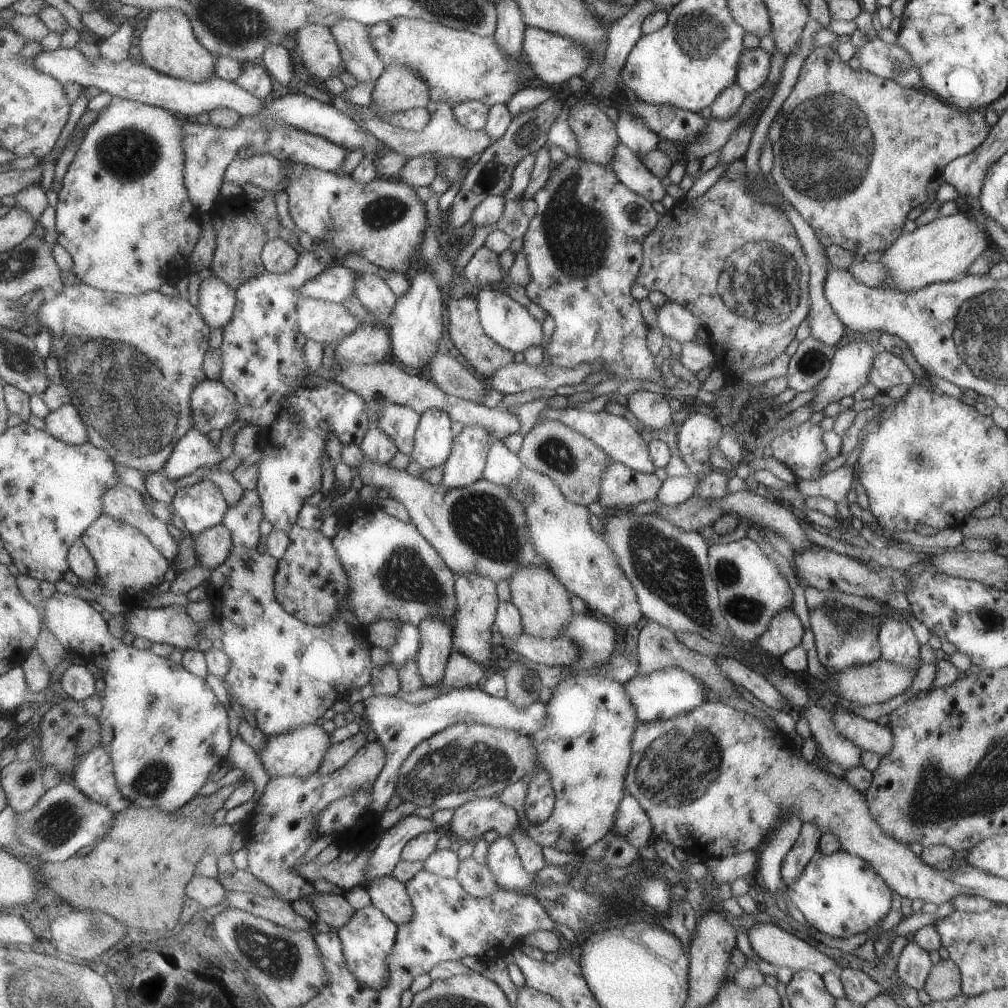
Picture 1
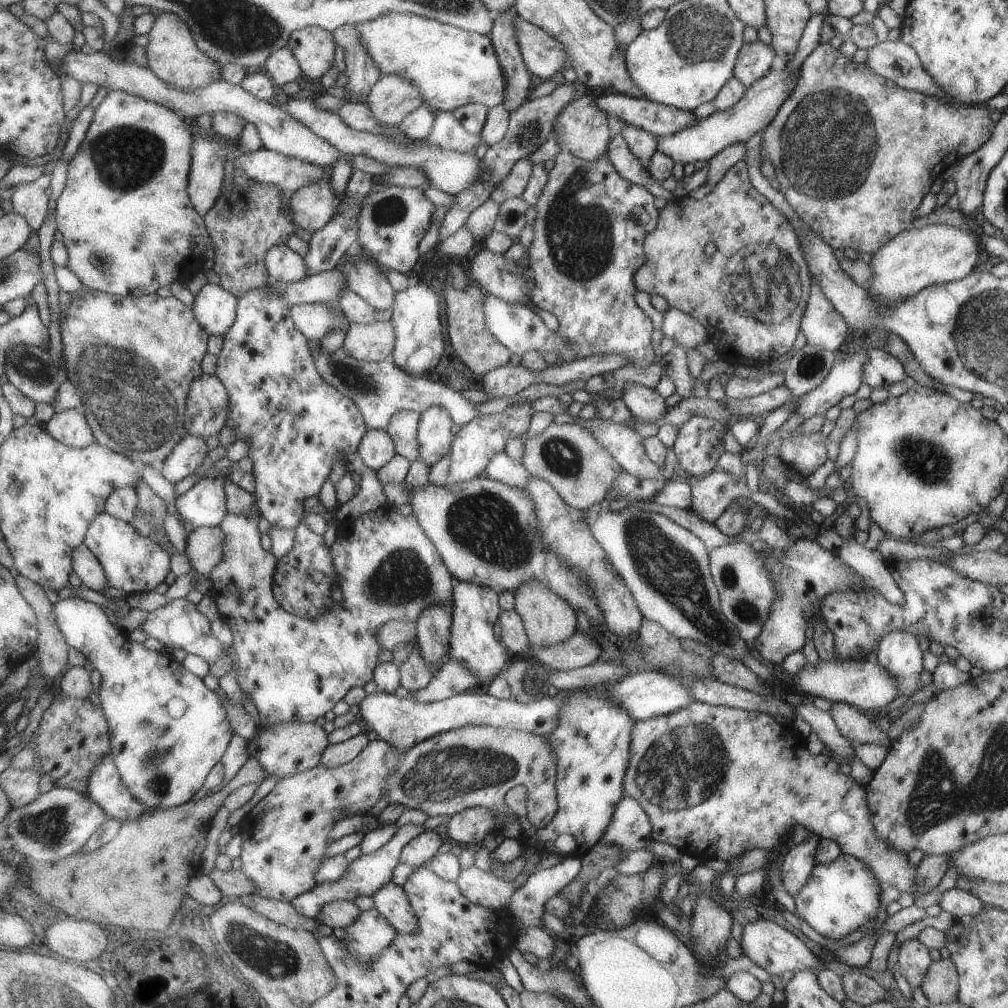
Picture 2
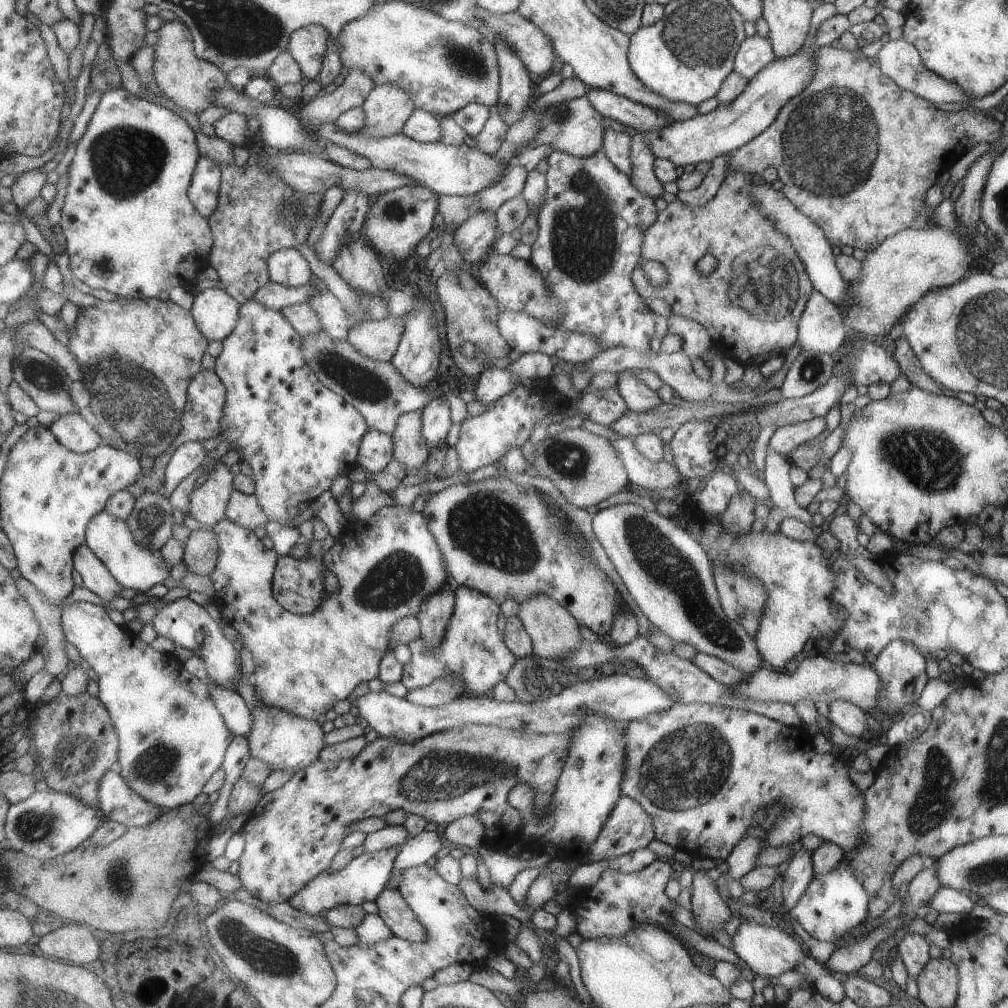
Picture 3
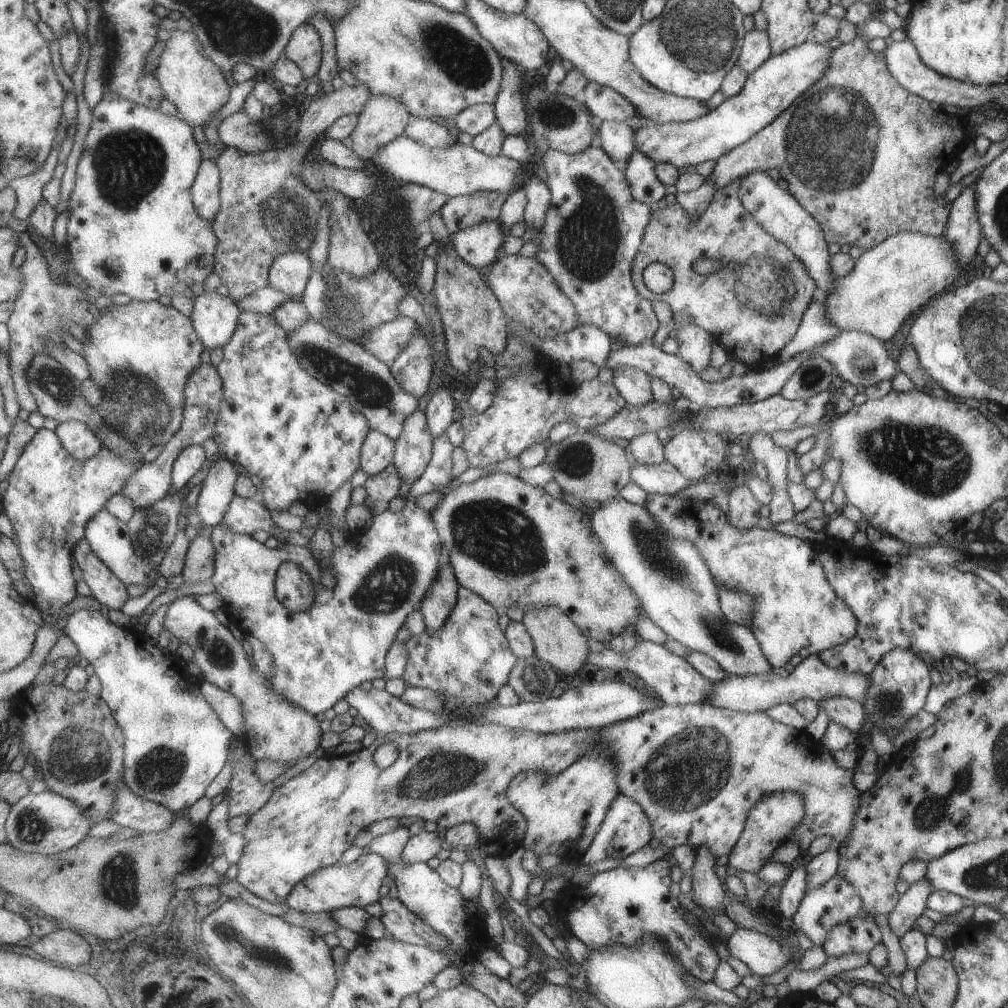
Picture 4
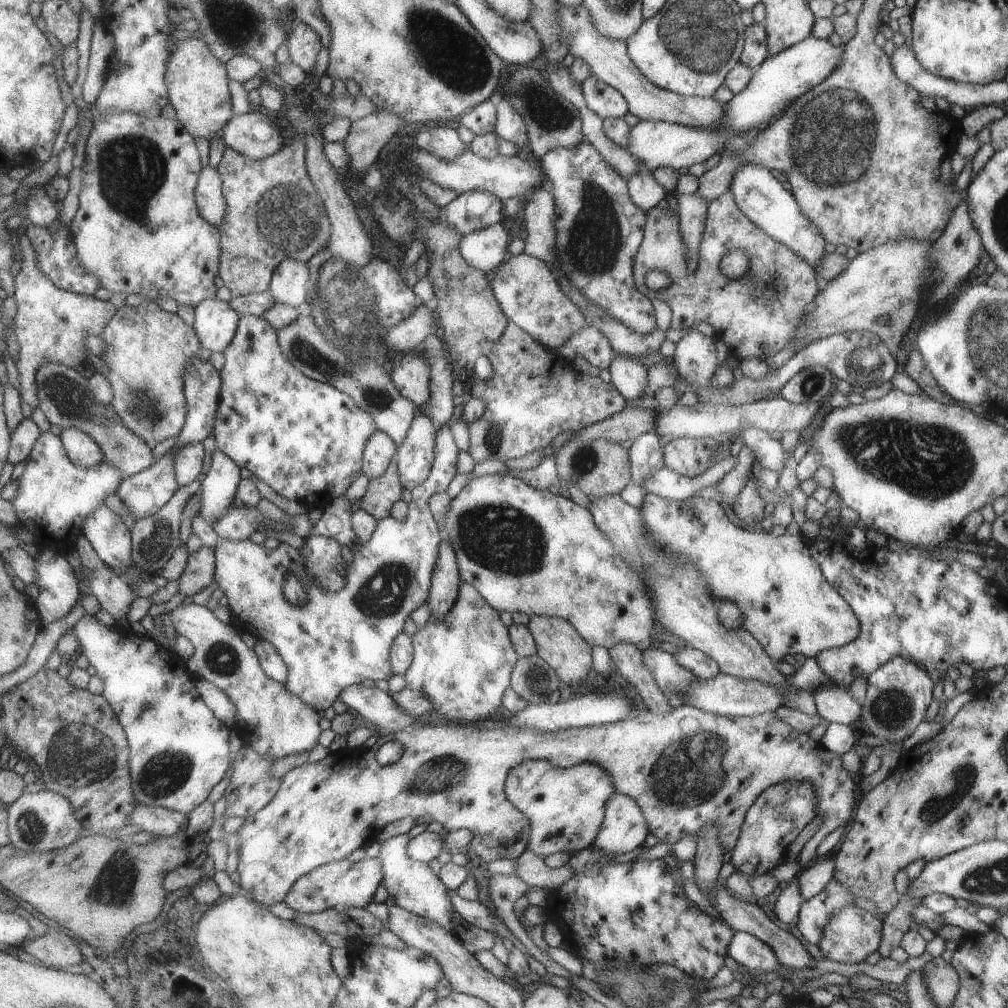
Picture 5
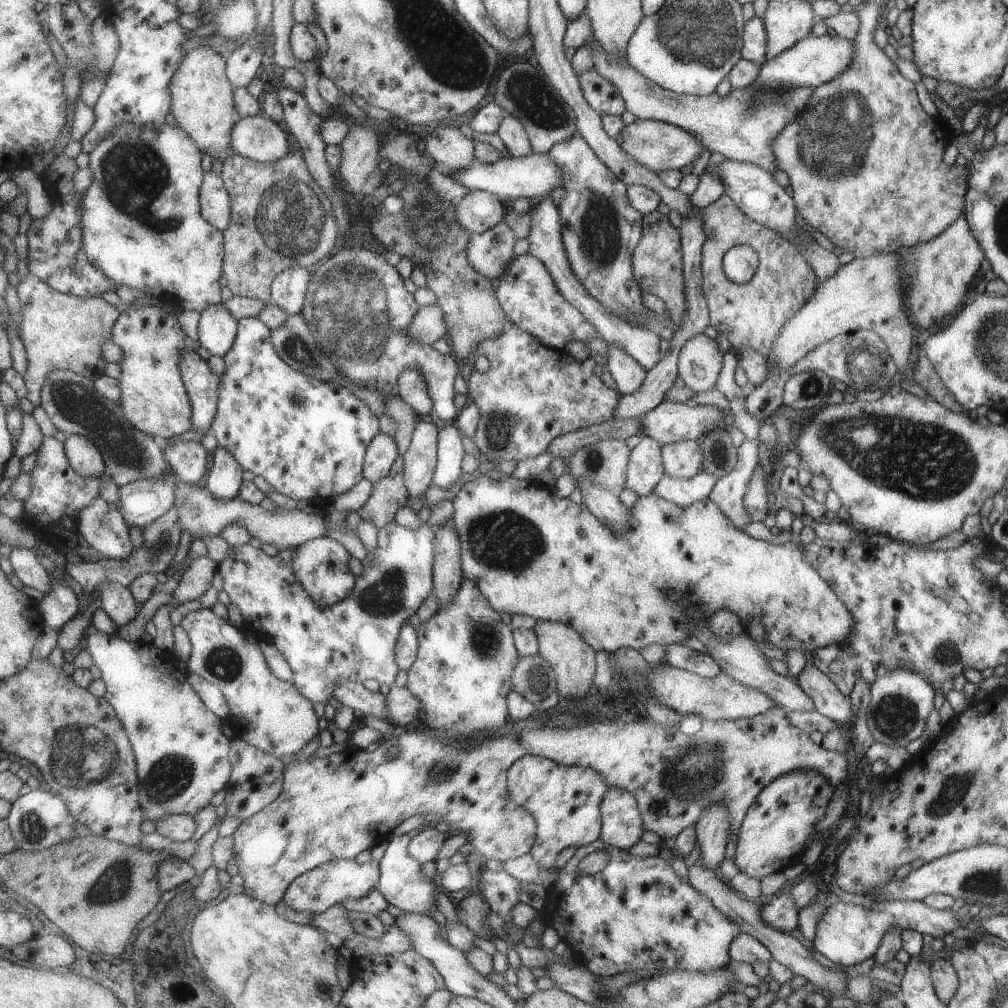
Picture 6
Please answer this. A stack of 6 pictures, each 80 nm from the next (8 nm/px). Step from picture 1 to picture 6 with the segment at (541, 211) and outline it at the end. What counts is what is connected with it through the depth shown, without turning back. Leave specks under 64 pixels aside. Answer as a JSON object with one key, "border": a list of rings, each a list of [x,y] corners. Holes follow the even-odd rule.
{"border":[[[576,132],[555,144],[547,154],[560,170],[560,186],[565,191],[556,208],[572,274],[606,310],[612,314],[625,310],[637,324],[643,324],[652,312],[643,306],[642,292],[633,279],[631,265],[633,250],[641,238],[643,216],[629,204],[626,185],[615,178]]]}

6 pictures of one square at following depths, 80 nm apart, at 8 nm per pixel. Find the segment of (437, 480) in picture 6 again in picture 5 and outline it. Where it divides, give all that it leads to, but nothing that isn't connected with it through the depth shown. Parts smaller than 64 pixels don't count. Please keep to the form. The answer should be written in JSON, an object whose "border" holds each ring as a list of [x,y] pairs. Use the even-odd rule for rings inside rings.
{"border":[[[445,423],[443,426],[440,426],[436,429],[436,437],[434,438],[434,459],[432,460],[432,467],[430,468],[430,473],[428,477],[424,480],[423,483],[417,487],[412,488],[412,499],[408,504],[408,512],[405,520],[403,522],[395,520],[392,517],[385,517],[381,520],[376,520],[376,527],[371,535],[369,541],[365,543],[359,543],[359,550],[357,552],[352,552],[353,562],[351,564],[346,564],[346,585],[336,593],[323,592],[318,586],[315,586],[315,583],[312,581],[312,578],[306,573],[301,564],[302,555],[300,552],[292,546],[289,546],[287,543],[279,543],[274,550],[264,548],[262,544],[256,545],[251,542],[250,539],[244,541],[232,541],[231,539],[224,539],[219,536],[220,543],[216,548],[216,582],[219,584],[219,588],[227,596],[229,602],[229,607],[237,616],[237,619],[240,622],[249,622],[251,626],[251,634],[259,636],[267,642],[270,642],[277,654],[282,658],[286,668],[288,669],[288,674],[286,681],[283,683],[286,686],[288,691],[291,691],[291,694],[300,698],[304,703],[307,703],[310,707],[313,707],[315,711],[325,710],[330,704],[338,698],[339,691],[344,689],[346,686],[359,684],[363,680],[387,680],[394,672],[391,670],[391,665],[389,662],[390,659],[390,646],[392,645],[393,639],[402,631],[403,622],[405,618],[410,616],[410,612],[413,609],[421,606],[426,602],[428,598],[428,592],[430,589],[430,576],[437,558],[438,544],[441,538],[443,537],[442,532],[437,529],[437,526],[433,520],[433,515],[427,507],[427,499],[432,494],[443,492],[449,486],[449,482],[453,480],[453,476],[457,474],[456,471],[456,462],[457,455],[460,450],[457,449],[455,442],[453,441],[453,436],[449,431],[449,423]],[[288,573],[293,573],[298,581],[306,587],[306,601],[302,605],[294,605],[291,601],[288,601],[286,596],[283,594],[282,586],[284,579]]]}

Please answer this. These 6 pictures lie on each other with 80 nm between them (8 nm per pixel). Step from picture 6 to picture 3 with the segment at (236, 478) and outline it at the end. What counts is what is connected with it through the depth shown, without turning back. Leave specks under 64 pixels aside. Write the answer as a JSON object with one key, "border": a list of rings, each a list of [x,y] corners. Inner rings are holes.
{"border":[[[218,461],[204,484],[189,495],[190,516],[211,527],[225,520],[235,489],[235,477],[229,466]]]}

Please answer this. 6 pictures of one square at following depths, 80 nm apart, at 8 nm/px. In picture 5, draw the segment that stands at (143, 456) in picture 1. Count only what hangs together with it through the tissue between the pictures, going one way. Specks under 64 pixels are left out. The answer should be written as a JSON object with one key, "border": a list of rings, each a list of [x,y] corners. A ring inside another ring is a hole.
{"border":[[[142,302],[137,307],[130,305],[119,307],[99,337],[106,344],[106,351],[101,357],[109,369],[105,376],[112,382],[114,388],[114,401],[111,405],[116,408],[126,425],[152,447],[155,448],[159,443],[169,444],[179,436],[188,417],[184,372],[190,360],[197,356],[203,347],[197,331],[189,326],[178,312],[170,313],[153,302]]]}

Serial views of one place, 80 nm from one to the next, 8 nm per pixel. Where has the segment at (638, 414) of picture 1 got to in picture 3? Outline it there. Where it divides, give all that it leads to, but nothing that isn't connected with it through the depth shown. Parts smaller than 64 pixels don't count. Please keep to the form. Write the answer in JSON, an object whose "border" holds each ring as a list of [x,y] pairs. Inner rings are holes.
{"border":[[[625,369],[616,376],[615,387],[629,410],[640,413],[662,402],[657,393],[637,379],[632,370]]]}

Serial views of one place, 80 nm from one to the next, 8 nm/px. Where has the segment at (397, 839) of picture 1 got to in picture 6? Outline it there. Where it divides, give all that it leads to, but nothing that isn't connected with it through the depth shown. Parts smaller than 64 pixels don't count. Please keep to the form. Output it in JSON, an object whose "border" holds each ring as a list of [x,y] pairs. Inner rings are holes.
{"border":[[[337,859],[328,861],[315,869],[296,877],[283,894],[282,902],[294,911],[308,912],[314,916],[321,914],[331,905],[341,904],[346,900],[359,900],[367,892],[375,889],[379,878],[378,862],[371,859],[364,864],[357,864],[353,859]]]}

